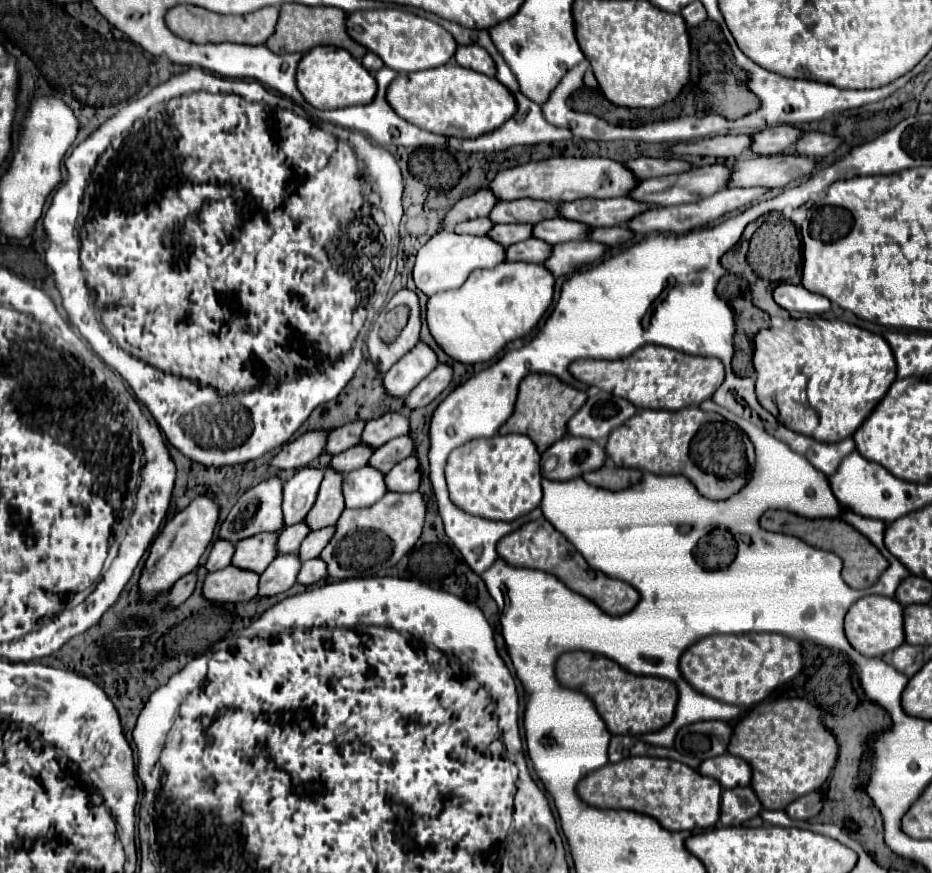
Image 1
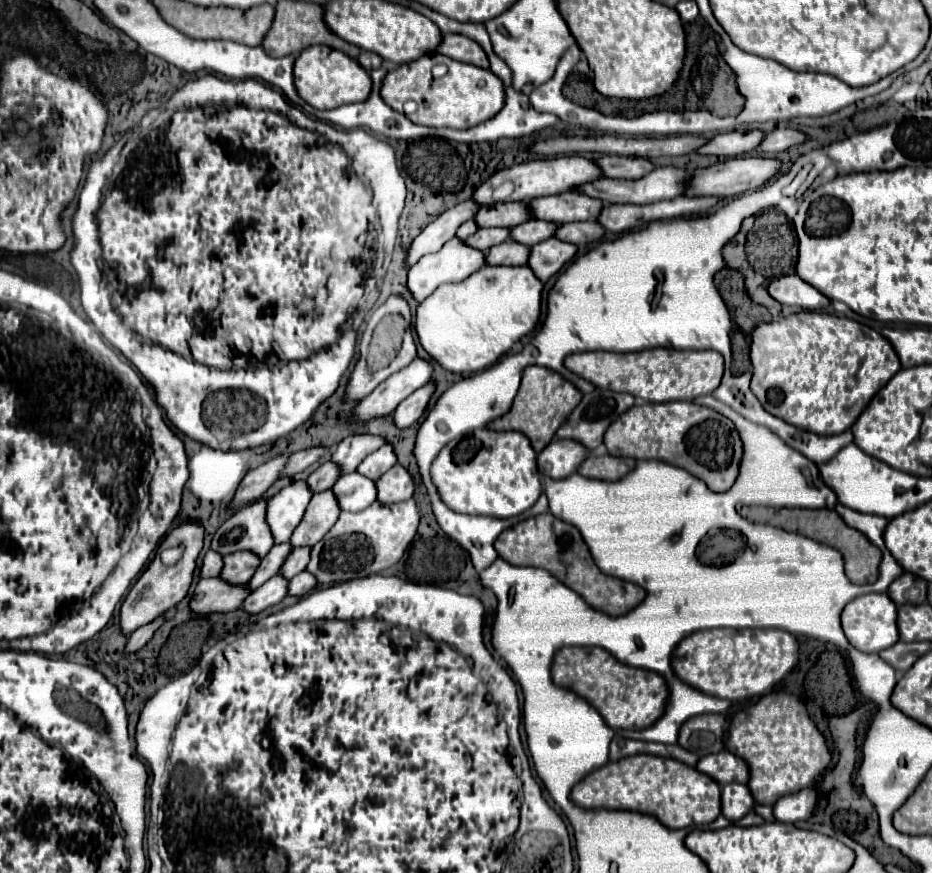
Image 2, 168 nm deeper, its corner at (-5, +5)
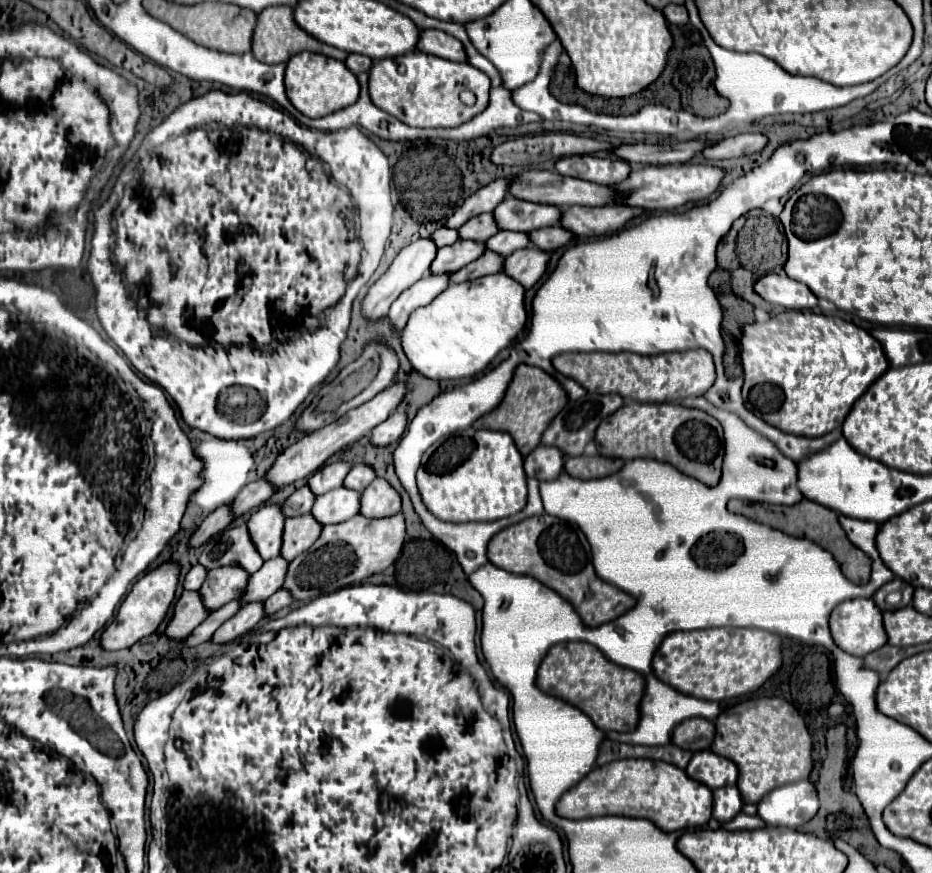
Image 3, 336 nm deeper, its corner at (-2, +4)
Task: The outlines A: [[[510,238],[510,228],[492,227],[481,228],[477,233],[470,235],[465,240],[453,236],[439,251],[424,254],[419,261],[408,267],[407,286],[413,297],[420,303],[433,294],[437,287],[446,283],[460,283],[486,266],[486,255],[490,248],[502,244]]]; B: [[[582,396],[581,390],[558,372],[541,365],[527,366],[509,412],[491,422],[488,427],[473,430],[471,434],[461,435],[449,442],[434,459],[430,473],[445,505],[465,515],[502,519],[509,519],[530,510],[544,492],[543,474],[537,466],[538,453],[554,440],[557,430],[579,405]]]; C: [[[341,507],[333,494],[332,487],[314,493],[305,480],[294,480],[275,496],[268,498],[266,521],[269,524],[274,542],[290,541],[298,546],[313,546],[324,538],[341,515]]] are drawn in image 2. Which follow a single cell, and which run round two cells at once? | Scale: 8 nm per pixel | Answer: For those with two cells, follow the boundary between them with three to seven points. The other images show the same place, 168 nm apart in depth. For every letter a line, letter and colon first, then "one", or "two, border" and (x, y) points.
A: two, border (465, 240), (472, 248), (487, 251)
B: two, border (487, 427), (496, 430), (516, 430), (521, 432), (538, 452)
C: two, border (314, 493), (306, 505), (300, 521), (290, 535), (290, 540)

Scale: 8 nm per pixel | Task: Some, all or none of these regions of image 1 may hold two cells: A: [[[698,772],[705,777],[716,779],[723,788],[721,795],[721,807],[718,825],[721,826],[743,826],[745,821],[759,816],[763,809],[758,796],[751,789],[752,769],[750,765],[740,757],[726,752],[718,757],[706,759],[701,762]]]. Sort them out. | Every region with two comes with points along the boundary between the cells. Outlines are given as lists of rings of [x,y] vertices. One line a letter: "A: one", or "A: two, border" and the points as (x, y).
A: two, border (750, 786), (734, 786), (723, 789)

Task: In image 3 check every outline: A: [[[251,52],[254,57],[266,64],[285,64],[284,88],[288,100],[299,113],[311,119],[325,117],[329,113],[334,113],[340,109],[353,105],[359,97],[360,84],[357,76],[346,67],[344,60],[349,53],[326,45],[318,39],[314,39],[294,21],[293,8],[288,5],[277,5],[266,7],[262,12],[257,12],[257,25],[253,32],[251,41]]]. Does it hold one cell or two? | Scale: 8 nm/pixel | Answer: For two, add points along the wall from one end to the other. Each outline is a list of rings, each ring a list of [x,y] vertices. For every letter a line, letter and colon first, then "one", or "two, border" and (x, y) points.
A: two, border (343, 62), (319, 52), (303, 50), (294, 54), (284, 63)

